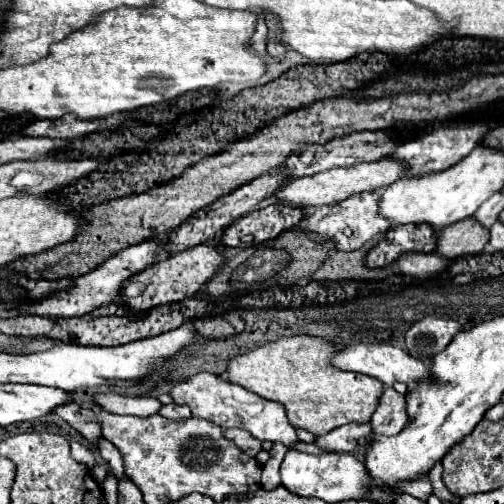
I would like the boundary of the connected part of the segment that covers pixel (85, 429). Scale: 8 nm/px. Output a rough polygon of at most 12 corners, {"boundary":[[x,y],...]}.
{"boundary":[[71,402],[55,408],[89,444],[103,438],[93,410]]}

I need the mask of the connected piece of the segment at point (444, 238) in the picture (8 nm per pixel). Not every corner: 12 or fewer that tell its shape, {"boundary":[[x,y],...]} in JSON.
{"boundary":[[471,216],[443,228],[437,250],[445,258],[479,254],[487,228]]}

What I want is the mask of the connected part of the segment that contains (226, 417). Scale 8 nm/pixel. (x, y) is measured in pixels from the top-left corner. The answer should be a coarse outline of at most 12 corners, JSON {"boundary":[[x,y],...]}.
{"boundary":[[217,374],[177,384],[171,396],[215,426],[257,440],[297,442],[279,402]]}

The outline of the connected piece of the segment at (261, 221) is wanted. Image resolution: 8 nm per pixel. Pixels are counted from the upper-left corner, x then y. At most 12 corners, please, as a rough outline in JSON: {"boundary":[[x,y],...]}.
{"boundary":[[263,206],[231,224],[221,244],[251,246],[299,226],[305,210]]}

